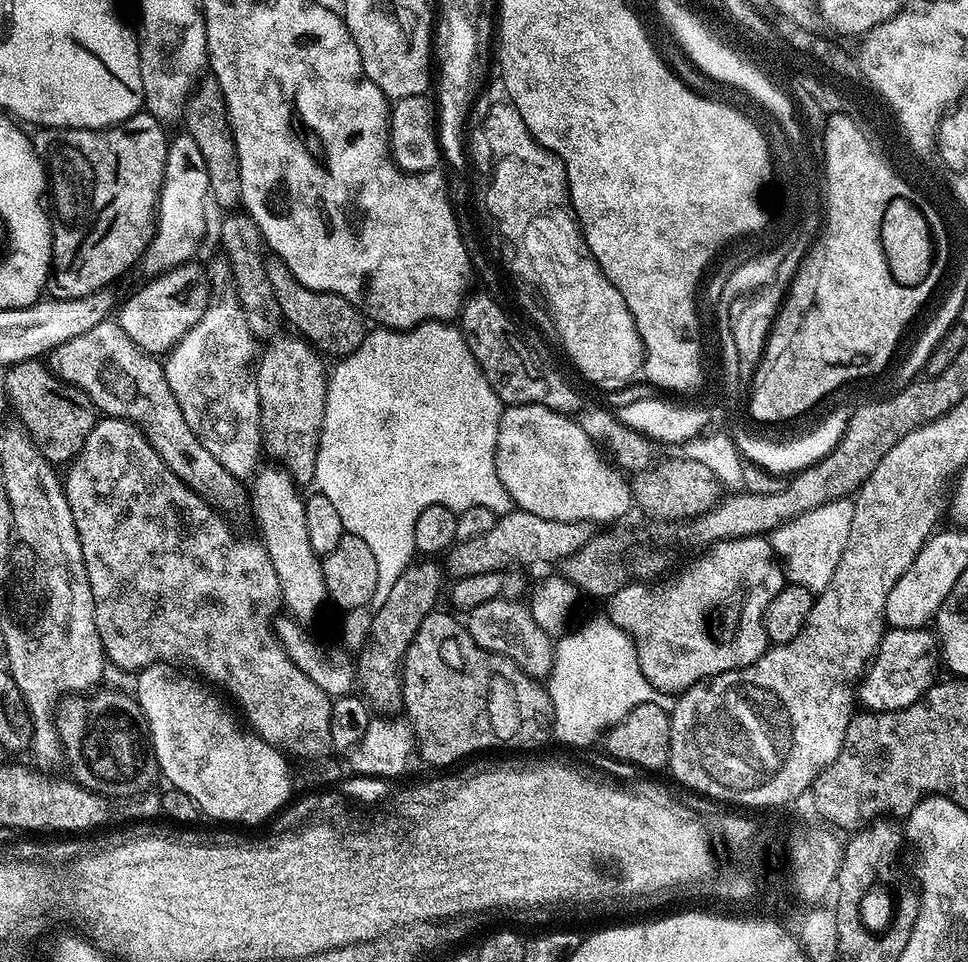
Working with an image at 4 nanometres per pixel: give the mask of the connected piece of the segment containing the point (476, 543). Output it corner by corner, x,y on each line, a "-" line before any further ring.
513,510
499,517
496,525
486,530
486,534
478,534
478,538
453,544
446,553
446,572
449,577
459,578
522,566
518,564
552,564
555,560
563,562
594,539
592,529
593,525
586,520
551,521
550,518
540,518
535,514

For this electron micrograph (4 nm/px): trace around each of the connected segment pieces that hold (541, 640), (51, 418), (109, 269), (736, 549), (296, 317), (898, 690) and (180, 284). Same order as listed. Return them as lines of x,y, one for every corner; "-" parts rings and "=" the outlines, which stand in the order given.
501,598
490,602
482,602
482,606
474,606
474,610
467,612
466,627
470,638
474,638
474,642
479,648
485,648
487,652
497,652
500,656
510,658
528,676
547,678
552,675
553,637
548,636
546,630
542,630
542,626
538,626
538,622
534,622
532,609
527,603
508,601
=
50,378
50,382
52,382
52,390
44,392
44,402
38,404
38,408
32,406
34,416
24,416
22,412
15,412
14,416
19,427
36,445
37,450
52,461
53,465
60,466
63,460
71,462
76,459
90,430
96,425
98,410
88,410
92,402
86,402
86,398
78,394
77,387
70,390
70,384
67,384
65,380
62,380
62,386
60,386
60,381
54,382
54,378
=
147,110
135,112
129,120
106,128
41,128
35,129
31,137
34,150
41,161
46,165
47,175
50,177
50,196
52,192
52,208
54,223
52,224
52,263
50,275
46,285
46,292
53,300
69,300
70,298
82,298
86,294
94,294
100,288
107,288
116,280
132,263
139,261
148,249
148,243
156,232
156,218
160,203
160,191
164,181
166,170
166,154
168,153
169,133
164,133
165,125
153,118
=
763,535
742,536
733,540
718,540
707,550
701,552
704,553
693,564
686,565
673,580
668,580
665,584
632,584
632,582
628,582
606,600
606,604
608,604
607,619
611,620
614,626
621,628
623,632
627,632
629,638
632,639
642,674
646,674
646,678
657,692
679,694
686,691
687,688
693,688
696,684
723,672
733,672
736,668
749,668
751,664
756,663
758,658
762,658
770,647
770,641
764,629
764,611
786,583
782,564
774,553
771,543
=
269,259
266,265
270,286
274,286
274,298
278,298
278,306
285,321
289,325
293,324
297,328
295,331
313,348
324,354
329,352
335,358
343,358
362,346
366,335
366,320
359,308
333,292
316,292
302,286
302,282
298,282
298,278
294,278
294,274
290,274
290,270
280,260
=
888,628
880,640
880,649
872,658
866,670
866,675
858,685
858,700
865,709
874,712
897,712
914,702
932,687
937,679
936,667
942,664
942,647
937,633
924,628
=
196,263
179,264
169,272
153,275
149,284
142,285
125,304
123,301
119,305
118,323
130,338
130,342
134,342
144,352
171,352
174,345
196,325
207,310
214,293
208,285
207,270

